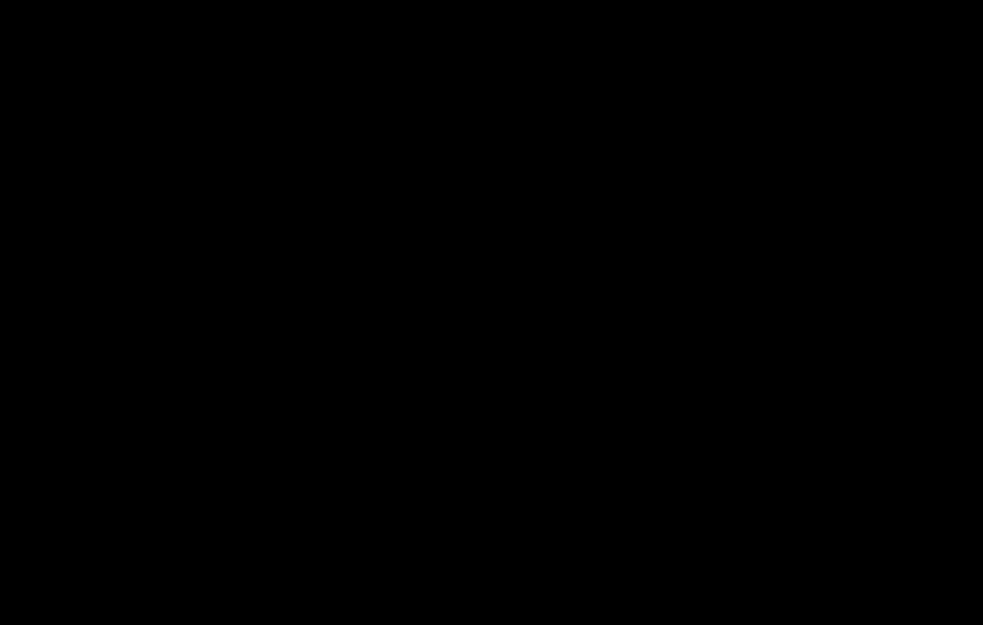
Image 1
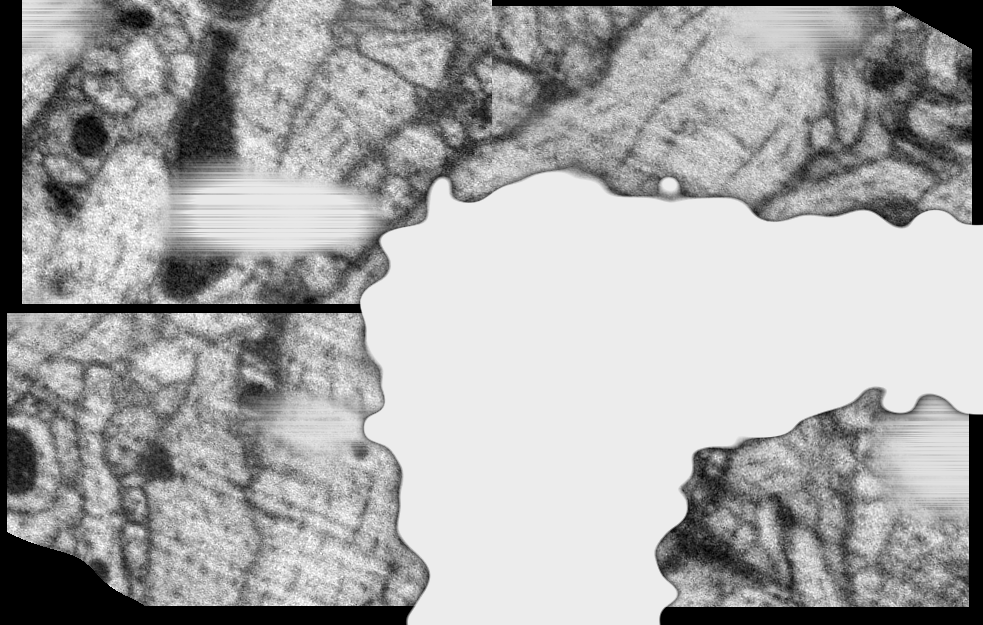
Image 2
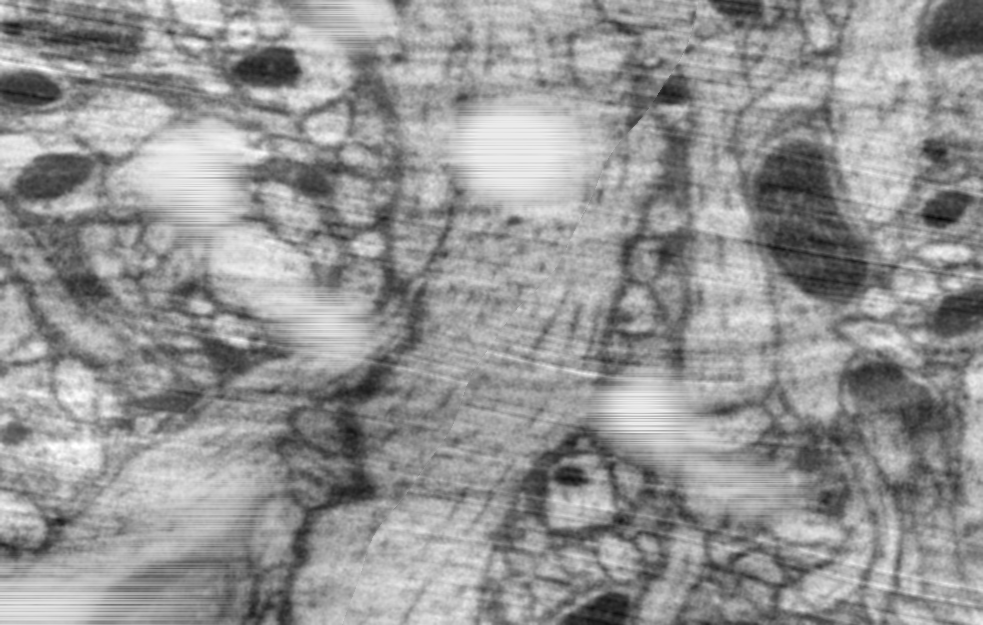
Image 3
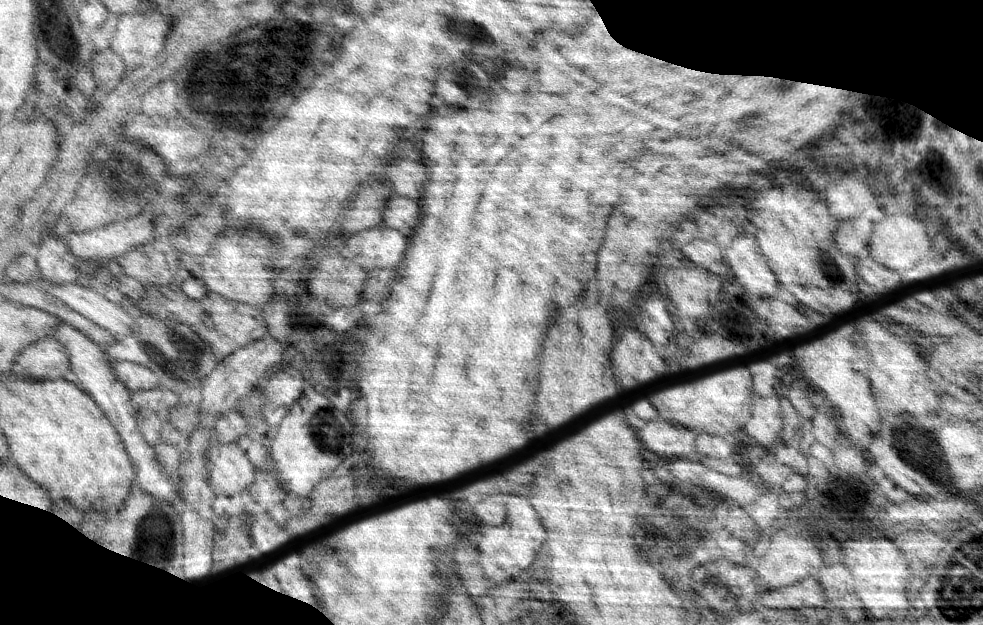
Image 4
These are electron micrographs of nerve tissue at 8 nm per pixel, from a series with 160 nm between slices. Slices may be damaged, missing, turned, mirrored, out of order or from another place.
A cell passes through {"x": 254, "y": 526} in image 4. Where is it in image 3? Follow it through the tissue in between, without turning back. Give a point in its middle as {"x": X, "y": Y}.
{"x": 549, "y": 596}

